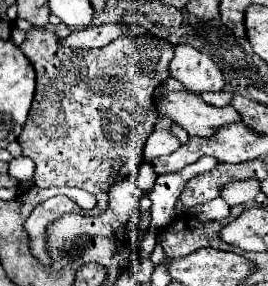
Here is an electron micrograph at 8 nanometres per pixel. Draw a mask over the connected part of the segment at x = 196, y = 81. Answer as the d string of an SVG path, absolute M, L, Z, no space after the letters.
M177 46L175 56L169 64L169 74L179 80L185 90L203 94L203 92L219 92L225 84L219 66L199 50L191 46Z

